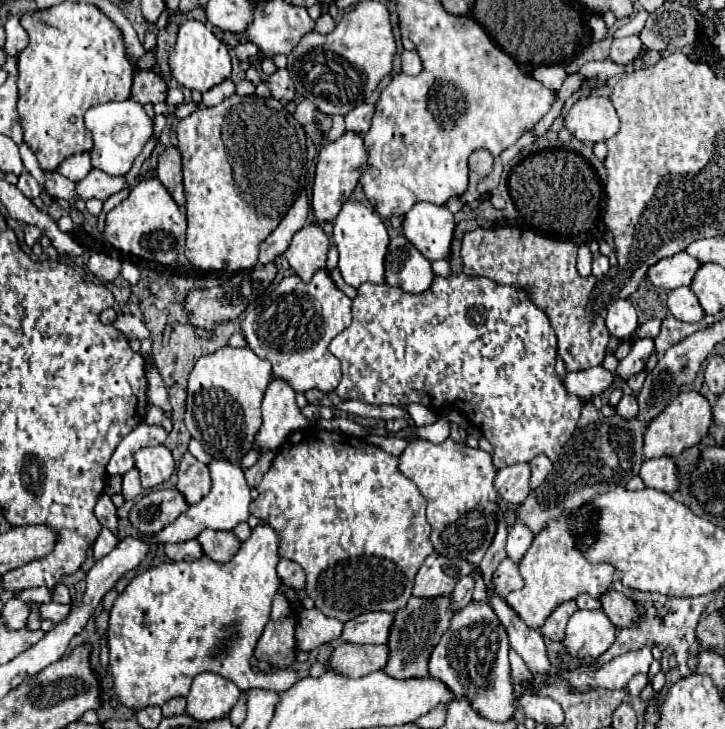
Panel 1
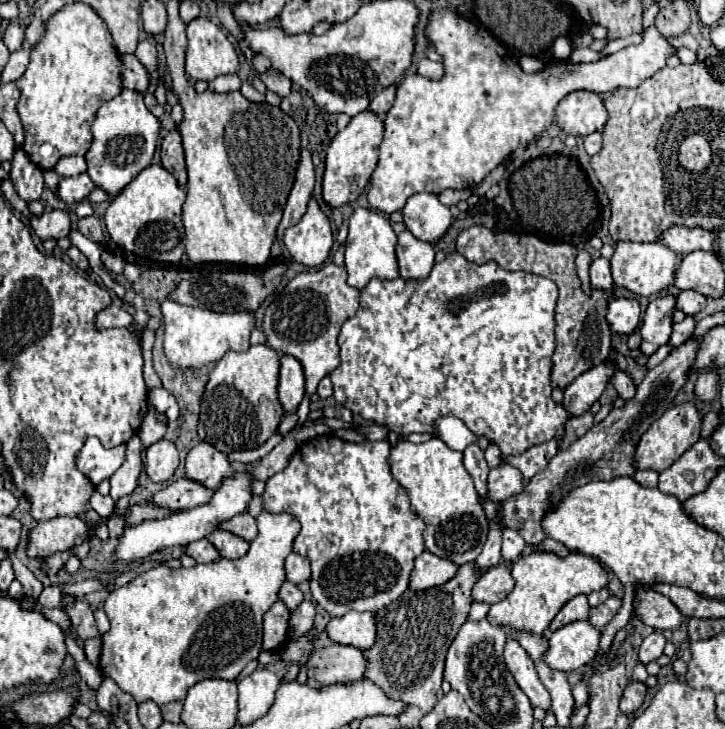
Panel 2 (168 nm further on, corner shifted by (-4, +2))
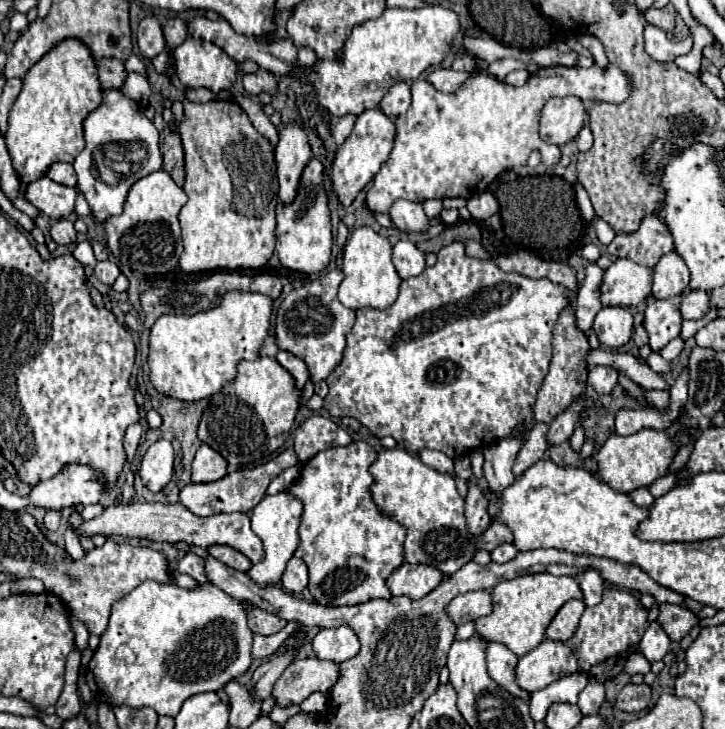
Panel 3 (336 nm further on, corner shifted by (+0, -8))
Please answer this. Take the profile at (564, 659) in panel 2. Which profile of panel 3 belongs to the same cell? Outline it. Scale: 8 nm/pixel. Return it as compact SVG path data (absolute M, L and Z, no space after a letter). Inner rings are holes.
M546 638L518 660L516 680L520 688L536 692L564 676L576 674L578 670L580 666L574 650L564 642Z

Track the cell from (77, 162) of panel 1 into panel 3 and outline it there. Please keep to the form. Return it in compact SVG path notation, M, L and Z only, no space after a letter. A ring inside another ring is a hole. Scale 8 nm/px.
M66 162L52 164L48 170L48 178L58 182L58 184L64 184L64 186L76 186L74 168L72 168L72 164L66 164Z

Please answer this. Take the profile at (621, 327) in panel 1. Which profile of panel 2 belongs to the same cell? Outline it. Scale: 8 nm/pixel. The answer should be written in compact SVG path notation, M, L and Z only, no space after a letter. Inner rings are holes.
M612 298L606 320L614 334L632 334L640 322L640 304L634 298Z

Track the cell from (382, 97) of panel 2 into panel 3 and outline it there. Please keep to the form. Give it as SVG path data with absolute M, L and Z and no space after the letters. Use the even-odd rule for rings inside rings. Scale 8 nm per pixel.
M396 82L396 86L392 86L388 90L388 94L384 94L382 102L380 102L380 110L388 116L388 118L396 118L402 112L406 112L410 106L410 86L406 82Z

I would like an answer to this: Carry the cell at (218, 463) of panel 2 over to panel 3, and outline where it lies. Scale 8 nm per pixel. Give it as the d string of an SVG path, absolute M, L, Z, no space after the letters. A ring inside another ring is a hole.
M202 444L192 462L192 482L216 482L226 476L226 460L210 446Z

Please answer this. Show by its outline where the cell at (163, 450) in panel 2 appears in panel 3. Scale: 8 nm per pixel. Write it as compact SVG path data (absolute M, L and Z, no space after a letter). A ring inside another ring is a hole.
M158 440L146 450L138 474L150 492L160 492L170 482L174 474L172 462L174 450L168 440Z

